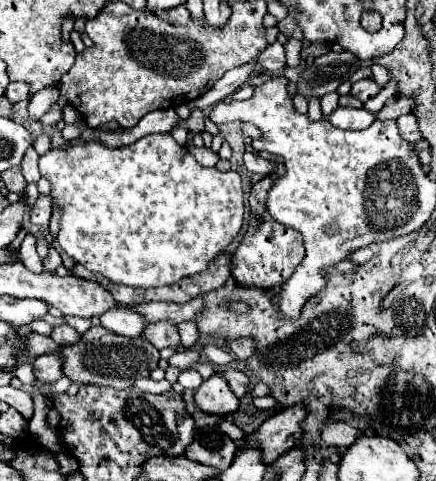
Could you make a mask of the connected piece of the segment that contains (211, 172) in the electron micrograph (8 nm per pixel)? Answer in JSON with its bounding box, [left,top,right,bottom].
[39,133,243,289]

